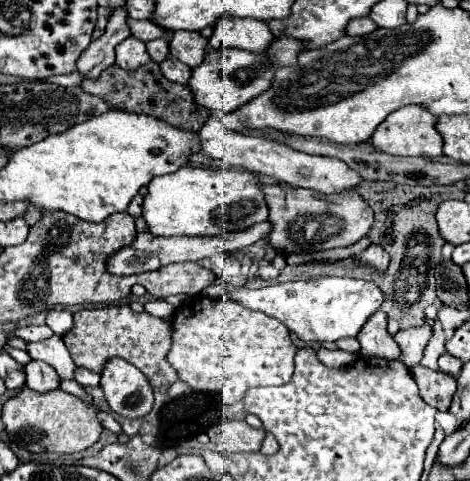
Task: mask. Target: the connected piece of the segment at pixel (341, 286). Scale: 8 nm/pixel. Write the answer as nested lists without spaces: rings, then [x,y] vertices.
[[[316,278],[308,282],[298,280],[286,284],[272,284],[258,290],[230,286],[230,292],[232,300],[236,300],[238,304],[280,320],[290,330],[290,334],[294,334],[304,344],[356,338],[366,320],[382,304],[382,292],[372,282],[354,278]]]

